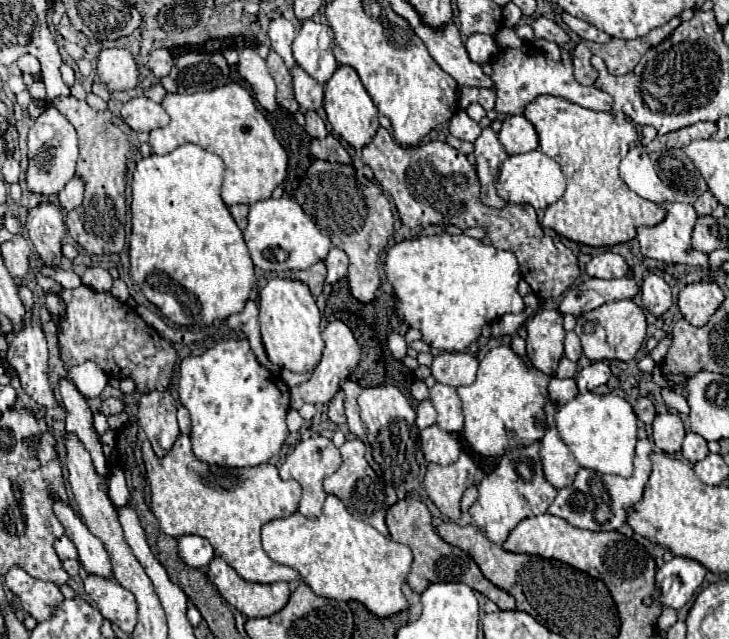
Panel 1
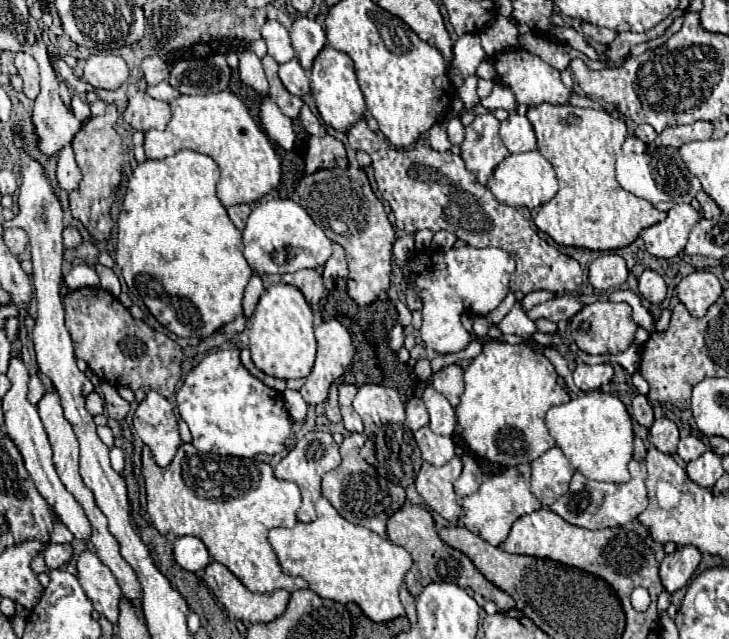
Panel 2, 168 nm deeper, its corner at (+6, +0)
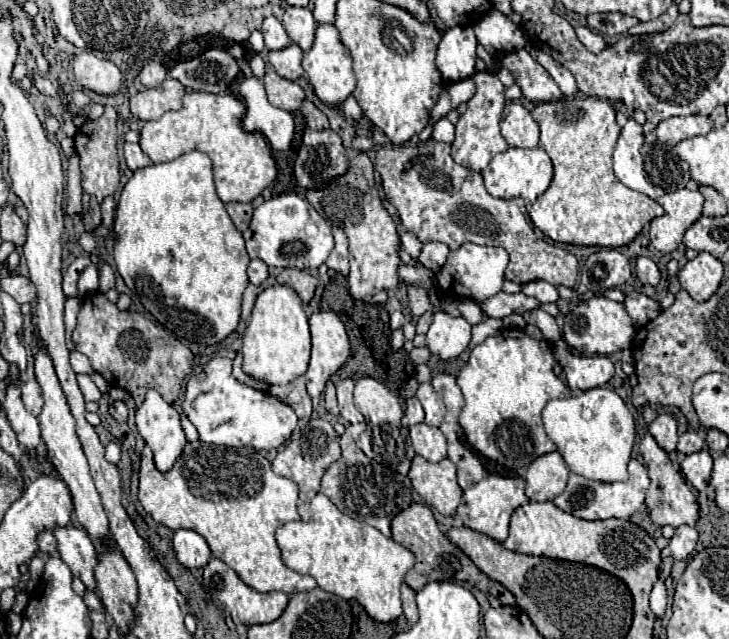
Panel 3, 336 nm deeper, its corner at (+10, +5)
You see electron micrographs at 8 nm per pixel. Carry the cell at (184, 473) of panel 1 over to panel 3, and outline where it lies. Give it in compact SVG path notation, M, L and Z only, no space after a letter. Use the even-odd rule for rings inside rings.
M203 441L187 443L183 455L177 459L175 467L167 473L161 473L153 463L153 453L149 447L141 453L141 469L139 469L139 501L143 509L169 529L193 529L205 537L211 547L211 553L227 563L243 583L259 593L267 591L283 591L287 595L311 591L317 587L317 581L309 575L299 575L285 567L281 559L281 551L275 541L275 531L289 523L299 521L297 513L297 483L287 477L275 475L271 471L271 463L253 449L241 447L223 447L223 445L205 445Z

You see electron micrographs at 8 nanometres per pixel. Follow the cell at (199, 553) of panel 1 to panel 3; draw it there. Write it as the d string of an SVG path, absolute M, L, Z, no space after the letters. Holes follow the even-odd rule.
M179 529L173 535L173 549L177 553L177 559L187 569L201 569L211 559L211 549L207 541L189 529Z

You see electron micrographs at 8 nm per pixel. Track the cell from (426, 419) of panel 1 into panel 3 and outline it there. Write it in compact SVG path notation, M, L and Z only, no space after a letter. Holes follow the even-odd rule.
M411 397L411 399L405 401L403 425L411 427L411 425L417 425L417 423L423 423L423 407L421 407L421 403L419 403L417 397Z

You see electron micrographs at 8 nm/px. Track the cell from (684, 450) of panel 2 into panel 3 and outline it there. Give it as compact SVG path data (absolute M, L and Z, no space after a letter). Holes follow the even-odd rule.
M685 431L681 437L679 437L679 443L677 443L677 451L679 453L685 453L685 455L691 455L691 453L697 453L705 449L705 439L699 437L697 431Z

